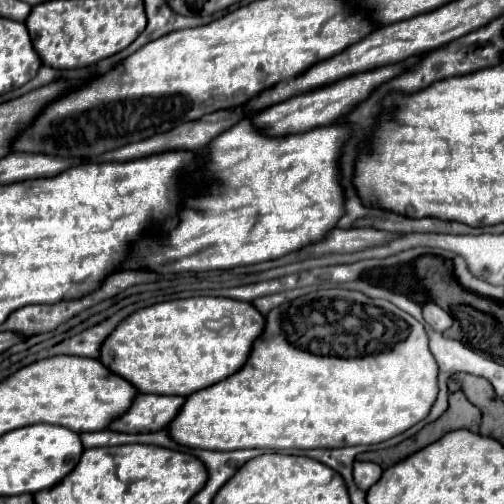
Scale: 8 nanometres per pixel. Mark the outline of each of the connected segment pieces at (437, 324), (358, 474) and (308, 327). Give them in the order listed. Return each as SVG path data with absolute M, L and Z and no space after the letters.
M427 303L427 305L423 307L423 317L425 317L425 321L427 321L435 331L439 331L439 333L447 331L447 329L453 325L451 315L445 313L445 311L443 311L439 305L435 305L435 303Z
M355 463L353 475L357 481L357 487L361 491L367 491L371 485L375 485L381 479L381 467L375 463Z
M325 289L325 291L315 291L309 295L303 295L295 301L283 303L277 309L271 309L267 313L267 325L263 335L255 341L253 351L249 355L249 361L241 371L235 375L223 379L221 383L215 383L213 387L201 389L187 397L181 413L171 421L169 433L171 437L187 447L199 447L199 449L215 449L215 451L235 451L235 449L249 449L249 447L259 447L259 449L337 449L337 447L351 447L351 445L371 445L371 443L381 443L387 441L409 427L417 425L423 421L431 407L433 401L437 399L439 385L437 385L437 363L433 353L429 351L429 337L425 333L425 327L411 317L409 313L397 309L393 303L385 299L371 299L365 293L359 291L345 291L345 289Z

